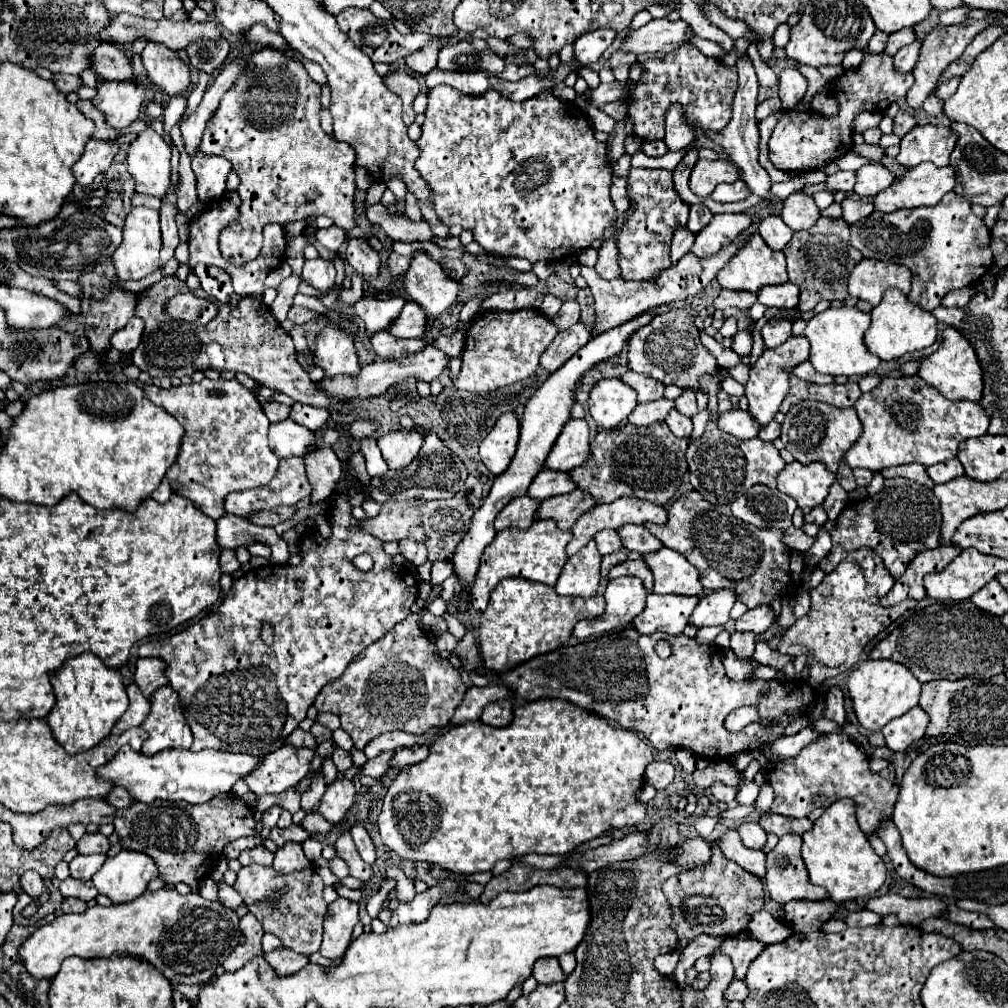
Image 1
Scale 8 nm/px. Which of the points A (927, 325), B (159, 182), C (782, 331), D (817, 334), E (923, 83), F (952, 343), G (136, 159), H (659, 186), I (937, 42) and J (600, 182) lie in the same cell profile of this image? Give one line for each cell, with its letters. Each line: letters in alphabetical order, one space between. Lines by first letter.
A
B G
C
D
E I
F
H
J

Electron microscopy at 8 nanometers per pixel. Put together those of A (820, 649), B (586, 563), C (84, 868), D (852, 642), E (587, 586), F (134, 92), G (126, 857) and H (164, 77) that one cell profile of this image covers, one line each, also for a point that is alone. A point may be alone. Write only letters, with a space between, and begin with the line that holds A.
A D
B E
C
F
G
H

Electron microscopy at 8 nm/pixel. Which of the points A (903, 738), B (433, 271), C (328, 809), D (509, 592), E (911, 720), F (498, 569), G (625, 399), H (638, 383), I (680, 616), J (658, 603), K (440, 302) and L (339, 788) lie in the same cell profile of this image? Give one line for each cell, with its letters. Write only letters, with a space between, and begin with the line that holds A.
A E
B K
C L
D
F
G
H
I J

